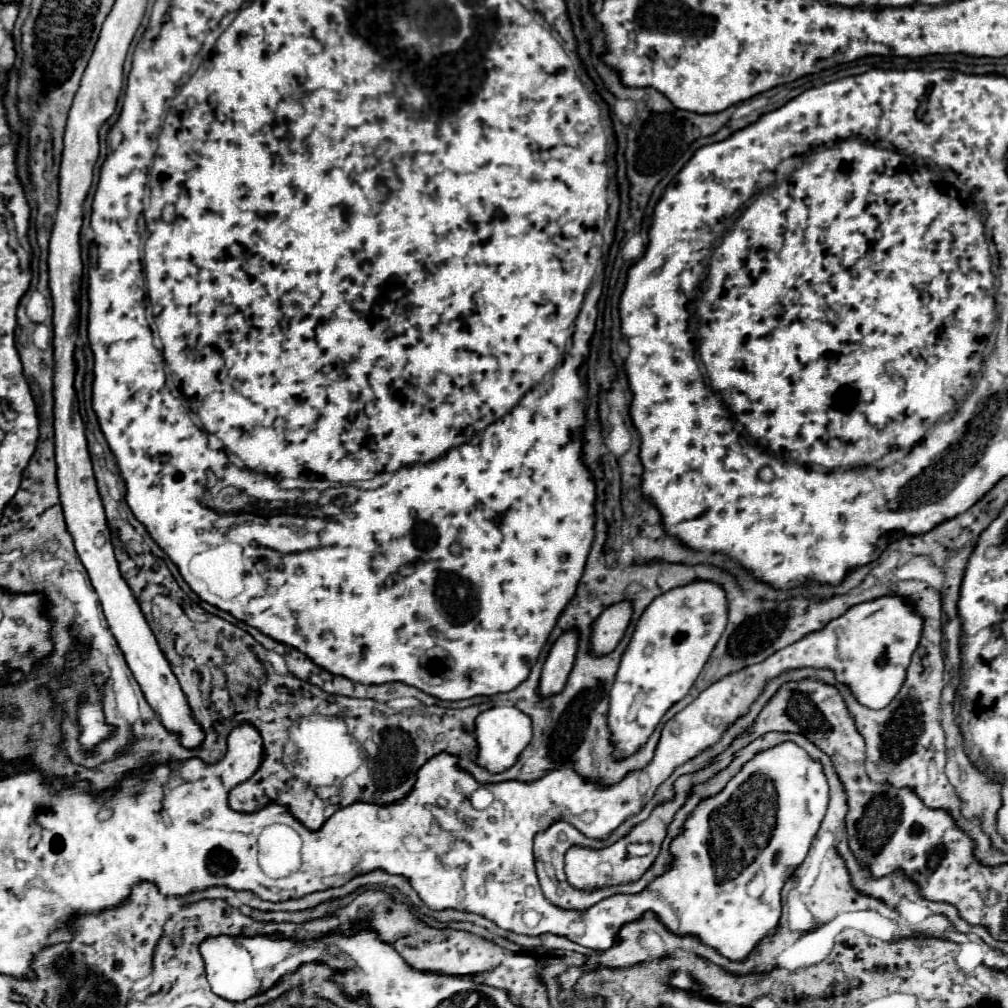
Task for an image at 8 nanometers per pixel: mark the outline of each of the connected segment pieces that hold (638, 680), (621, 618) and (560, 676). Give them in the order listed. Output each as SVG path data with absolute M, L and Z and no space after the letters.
M695 581L659 595L639 617L633 637L621 657L609 693L607 727L615 759L637 753L653 735L667 709L681 701L727 625L725 591L709 581Z
M621 601L613 607L607 607L595 621L593 621L593 635L589 639L589 651L593 655L607 655L617 647L621 641L629 621L631 621L631 603Z
M567 631L555 641L553 649L549 651L549 657L541 671L539 695L557 695L557 691L563 691L565 679L569 677L569 671L575 661L575 653L577 653L577 633Z

